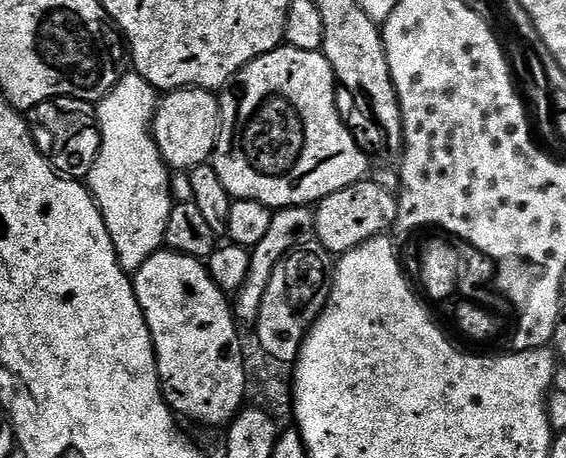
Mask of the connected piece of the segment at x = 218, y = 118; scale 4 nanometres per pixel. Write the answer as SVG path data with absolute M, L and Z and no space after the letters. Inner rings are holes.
M176 88L168 91L155 109L153 125L159 153L168 169L187 174L191 169L208 163L214 157L222 122L221 100L214 91L206 88Z

